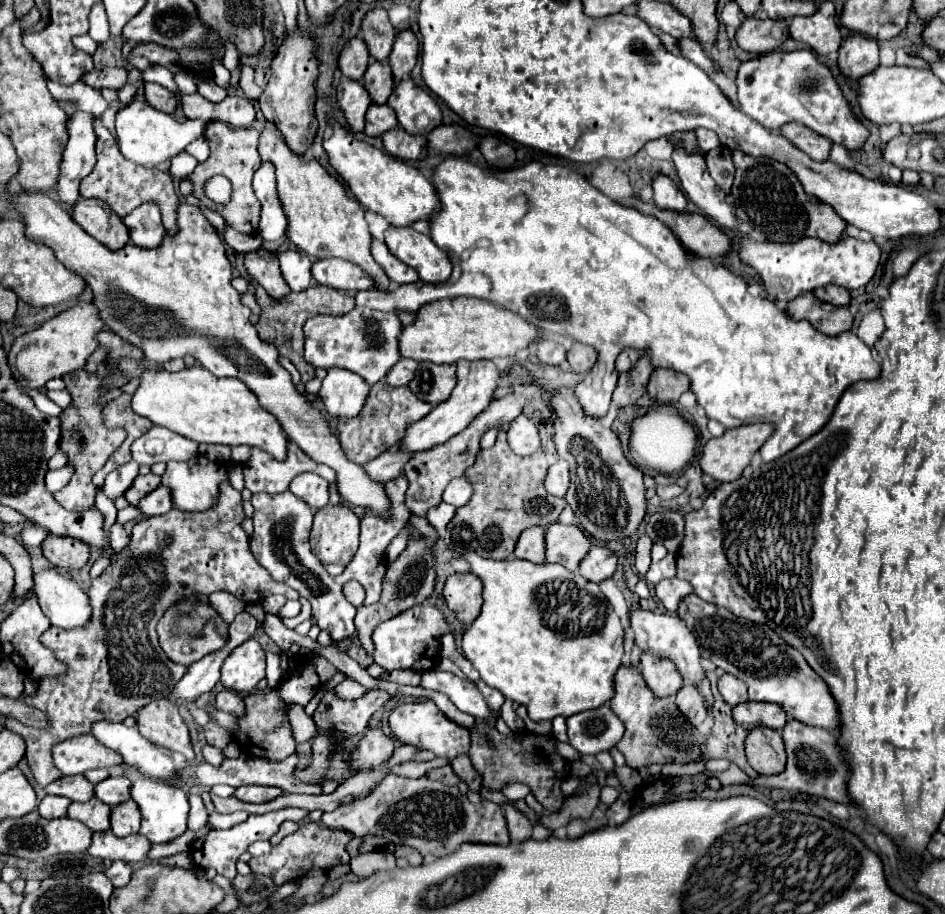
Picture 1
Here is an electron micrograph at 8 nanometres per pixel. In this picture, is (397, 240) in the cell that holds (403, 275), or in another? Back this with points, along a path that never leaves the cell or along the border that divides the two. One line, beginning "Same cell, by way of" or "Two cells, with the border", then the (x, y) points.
Two cells, with the border (384, 241), (394, 256), (397, 256), (404, 264), (411, 266), (413, 271), (418, 273), (419, 281)

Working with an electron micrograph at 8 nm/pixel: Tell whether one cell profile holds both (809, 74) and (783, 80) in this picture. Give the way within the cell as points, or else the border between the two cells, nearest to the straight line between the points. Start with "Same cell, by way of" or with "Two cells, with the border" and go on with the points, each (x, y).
Same cell, by way of (796, 81)

